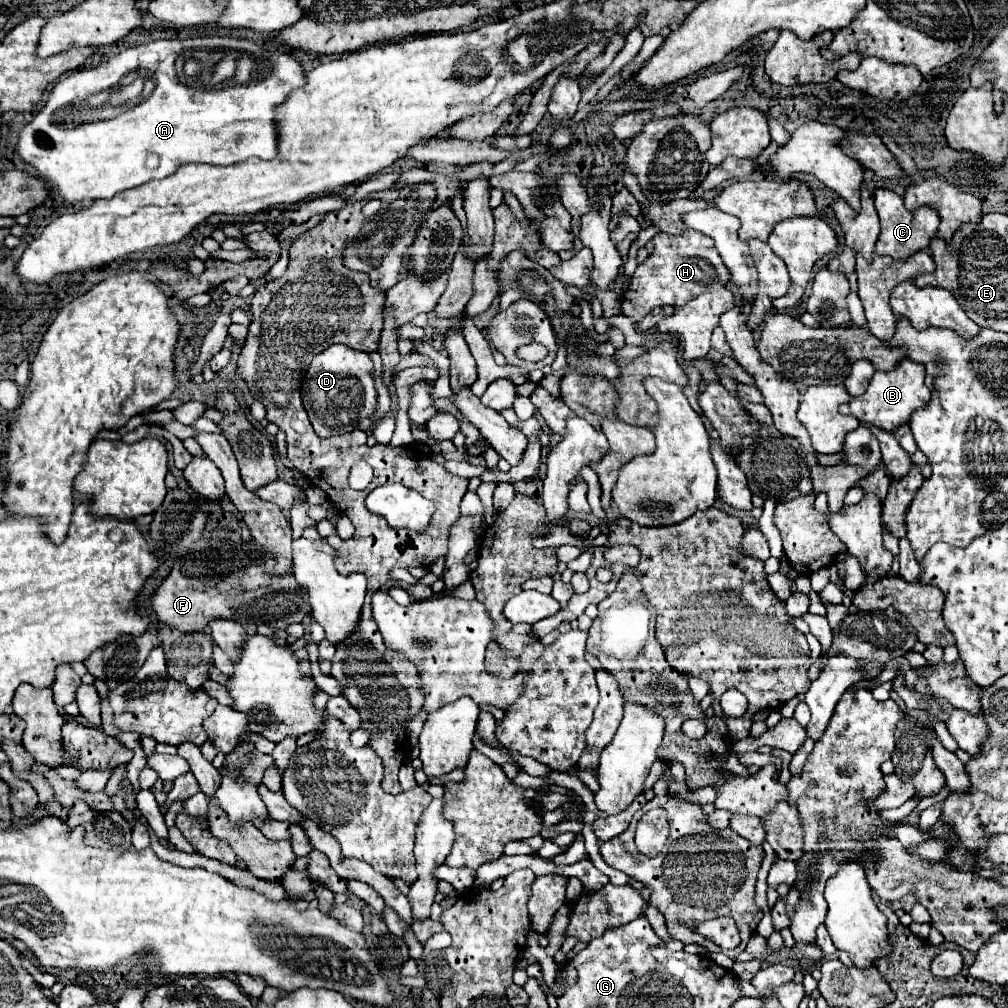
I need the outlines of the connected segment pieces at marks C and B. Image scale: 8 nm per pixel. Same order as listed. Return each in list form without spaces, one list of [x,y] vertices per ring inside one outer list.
[[[876,189],[874,203],[876,203],[876,211],[880,215],[880,227],[882,227],[878,243],[876,243],[876,255],[890,255],[894,259],[906,259],[914,251],[926,249],[928,243],[930,243],[930,239],[938,231],[940,217],[938,217],[938,213],[936,213],[934,207],[924,205],[924,207],[918,207],[916,211],[908,211],[904,207],[902,197],[896,195],[890,189]]]
[[[904,359],[890,371],[874,373],[866,393],[840,405],[840,413],[854,415],[860,423],[872,423],[876,427],[892,431],[894,427],[906,423],[910,419],[910,413],[924,407],[928,399],[930,399],[930,389],[924,385],[924,365]]]

